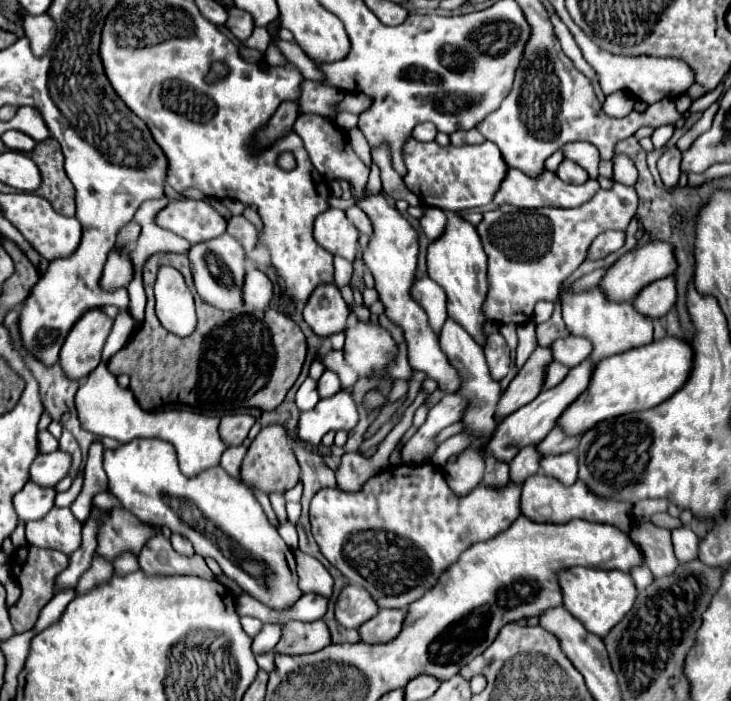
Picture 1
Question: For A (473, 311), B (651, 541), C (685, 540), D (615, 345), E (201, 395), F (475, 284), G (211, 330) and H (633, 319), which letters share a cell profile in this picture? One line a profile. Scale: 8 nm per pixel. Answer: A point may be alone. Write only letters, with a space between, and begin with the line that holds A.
A F
B
C
D H
E G

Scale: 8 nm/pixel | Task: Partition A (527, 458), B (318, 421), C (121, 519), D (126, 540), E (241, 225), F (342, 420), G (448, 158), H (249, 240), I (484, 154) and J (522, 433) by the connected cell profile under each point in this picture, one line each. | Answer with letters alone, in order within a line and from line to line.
A
B F
C D
E H
G I
J

